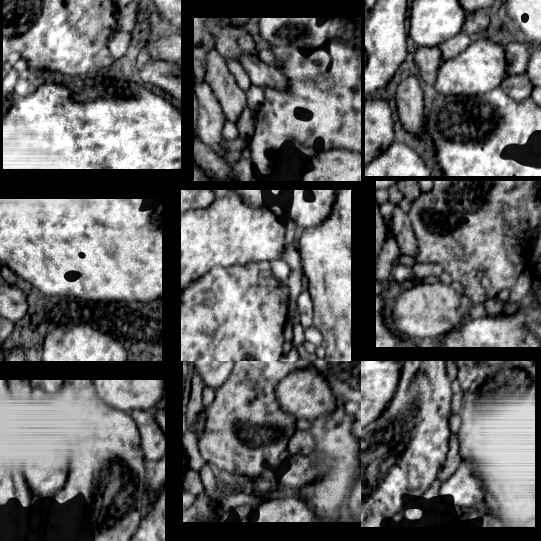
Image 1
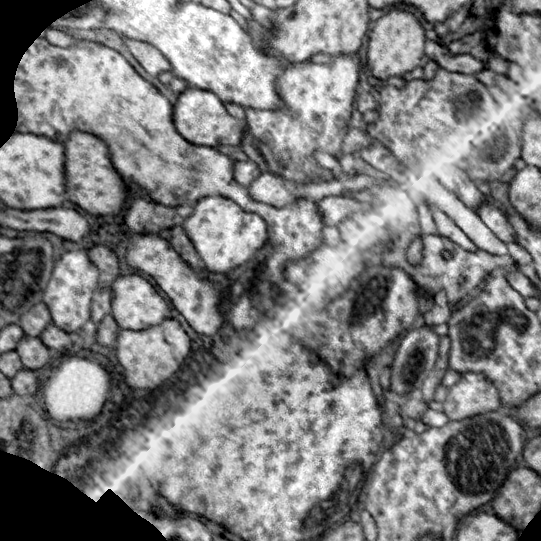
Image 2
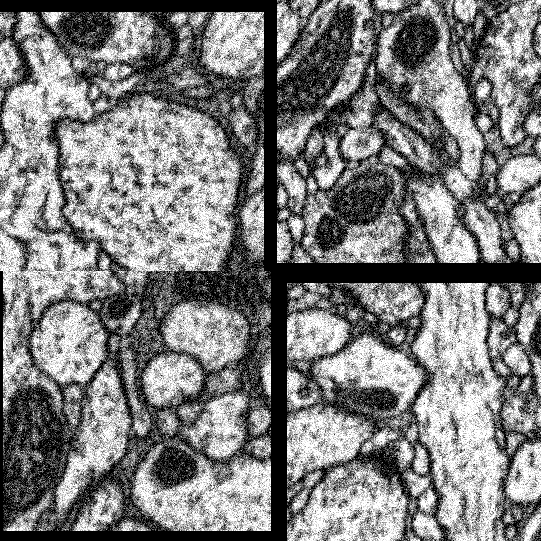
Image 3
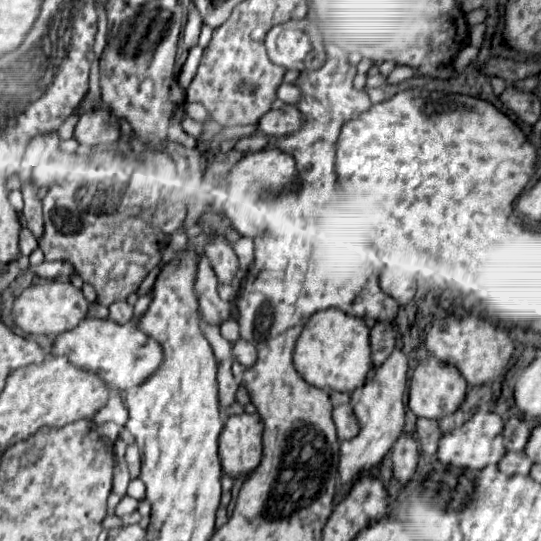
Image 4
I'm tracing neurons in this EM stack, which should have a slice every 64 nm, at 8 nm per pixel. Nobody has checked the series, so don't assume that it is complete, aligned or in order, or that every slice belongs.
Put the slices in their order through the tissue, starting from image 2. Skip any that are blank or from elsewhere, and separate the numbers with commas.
2, 1, 4, 3

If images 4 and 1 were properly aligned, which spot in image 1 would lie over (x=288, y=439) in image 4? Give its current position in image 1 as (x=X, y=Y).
(x=94, y=461)

